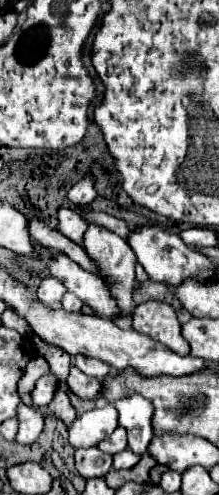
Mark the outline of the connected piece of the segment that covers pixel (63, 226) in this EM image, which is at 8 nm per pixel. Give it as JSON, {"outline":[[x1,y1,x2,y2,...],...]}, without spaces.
{"outline":[[72,207,58,209,58,231,62,231,74,243,82,245,82,235,84,235,86,227,88,227,86,219,82,219,82,215,76,213]]}

